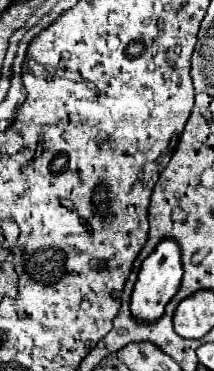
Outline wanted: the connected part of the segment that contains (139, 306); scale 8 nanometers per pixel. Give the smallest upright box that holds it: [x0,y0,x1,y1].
[131,236,183,322]

